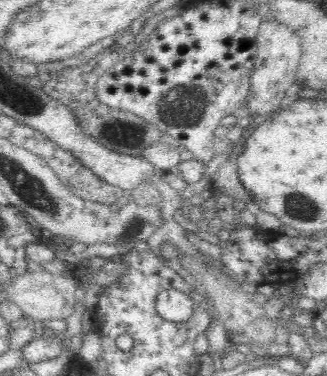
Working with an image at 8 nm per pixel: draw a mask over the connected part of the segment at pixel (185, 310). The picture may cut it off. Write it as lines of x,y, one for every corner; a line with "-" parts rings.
168,288
157,295
155,308
164,321
182,323
192,318
195,305
181,291

